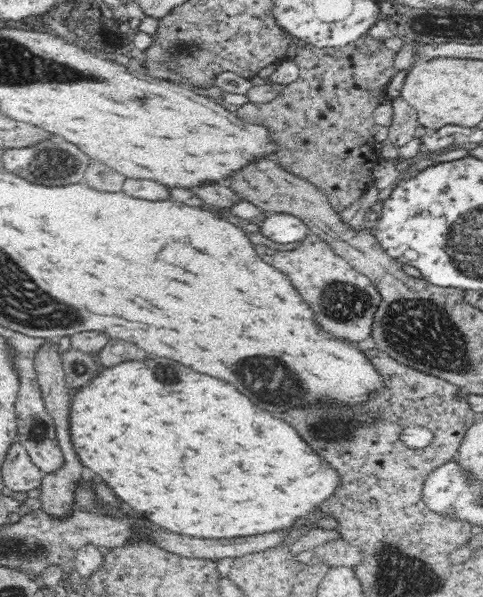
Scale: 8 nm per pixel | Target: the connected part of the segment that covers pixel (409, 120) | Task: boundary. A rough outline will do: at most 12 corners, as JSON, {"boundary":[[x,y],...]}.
{"boundary":[[401,96],[392,100],[385,141],[398,149],[415,138],[418,114]]}

